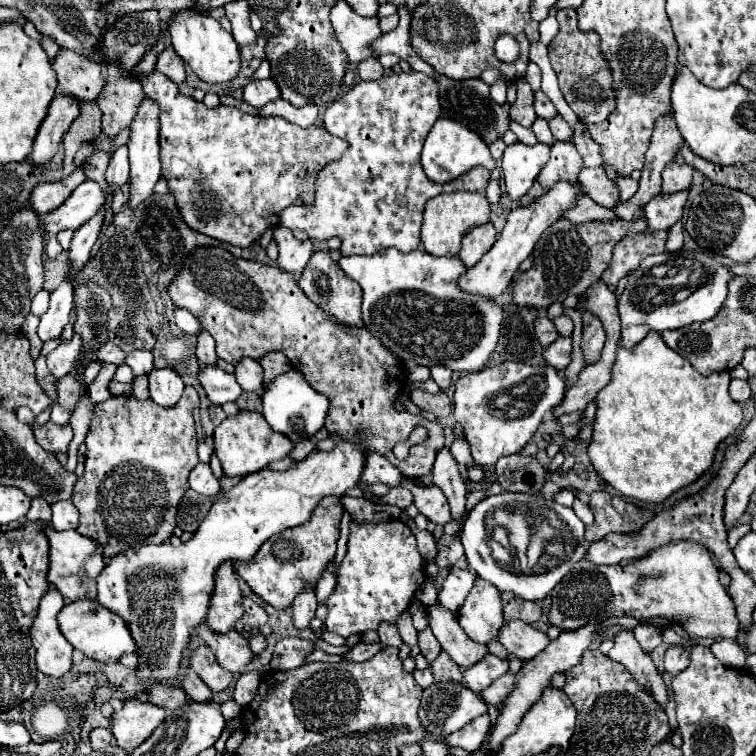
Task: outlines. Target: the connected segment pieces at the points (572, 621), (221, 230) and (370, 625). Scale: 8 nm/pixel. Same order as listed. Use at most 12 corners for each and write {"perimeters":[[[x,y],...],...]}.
{"perimeters":[[[666,544],[628,566],[580,560],[550,626],[672,618],[736,638],[708,548]],[[160,72],[162,176],[248,248],[346,152],[324,126],[204,108]],[[402,520],[350,522],[324,600],[344,638],[396,622],[426,572]]]}

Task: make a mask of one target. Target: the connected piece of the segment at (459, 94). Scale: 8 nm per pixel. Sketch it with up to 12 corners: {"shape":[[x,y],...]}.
{"shape":[[438,76],[442,116],[492,144],[508,130],[508,104],[482,80]]}

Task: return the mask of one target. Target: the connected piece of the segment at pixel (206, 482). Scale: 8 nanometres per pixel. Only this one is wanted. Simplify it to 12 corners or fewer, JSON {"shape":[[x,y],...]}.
{"shape":[[200,462],[190,472],[190,488],[204,496],[220,490],[210,464]]}

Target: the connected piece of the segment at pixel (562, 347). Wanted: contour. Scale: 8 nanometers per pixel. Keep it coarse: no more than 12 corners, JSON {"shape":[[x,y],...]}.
{"shape":[[558,338],[542,352],[548,366],[564,372],[572,338]]}

